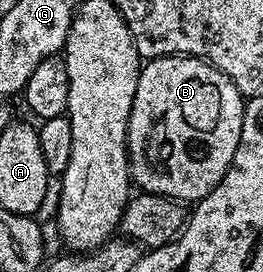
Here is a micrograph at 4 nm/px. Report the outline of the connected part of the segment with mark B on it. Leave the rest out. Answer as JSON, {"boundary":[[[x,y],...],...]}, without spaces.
{"boundary":[[[180,56],[147,60],[138,74],[136,99],[132,103],[126,136],[126,155],[130,158],[133,184],[141,192],[171,197],[174,201],[203,201],[234,163],[245,110],[242,93],[231,83],[228,75],[206,61]]]}

